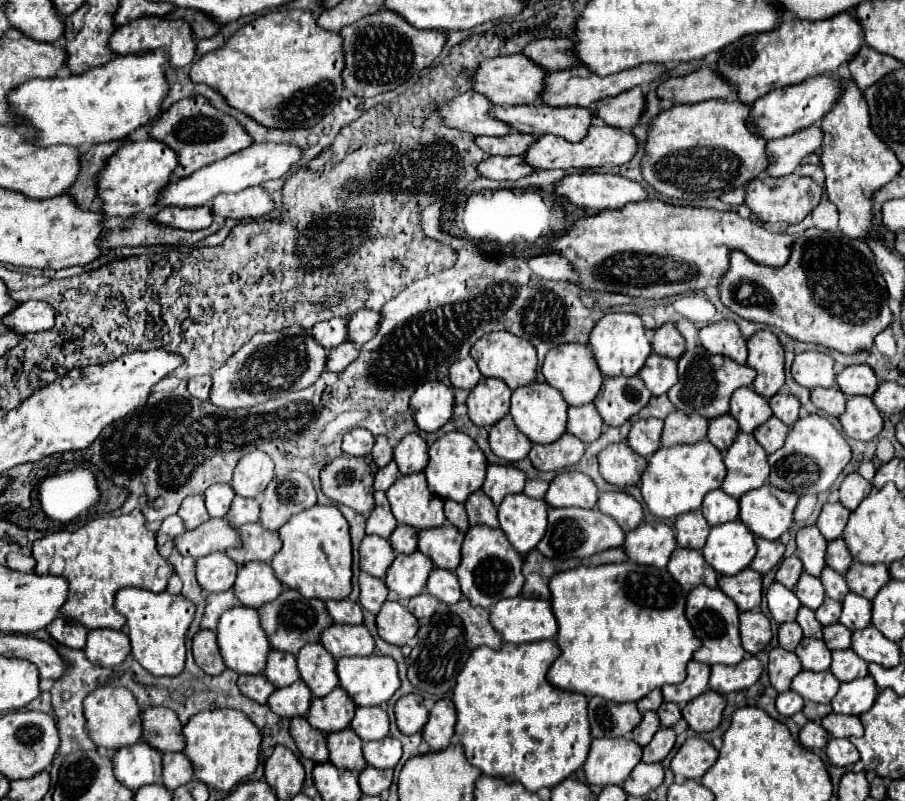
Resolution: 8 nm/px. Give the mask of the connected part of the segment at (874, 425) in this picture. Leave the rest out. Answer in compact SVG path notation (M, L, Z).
M849 396L847 410L839 416L841 426L849 438L875 440L883 430L881 412L875 408L869 396Z

